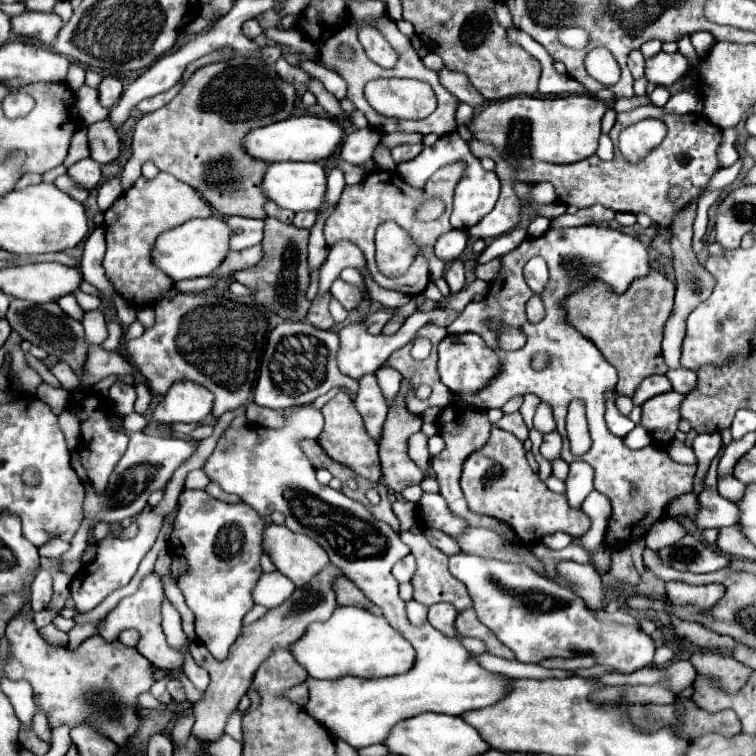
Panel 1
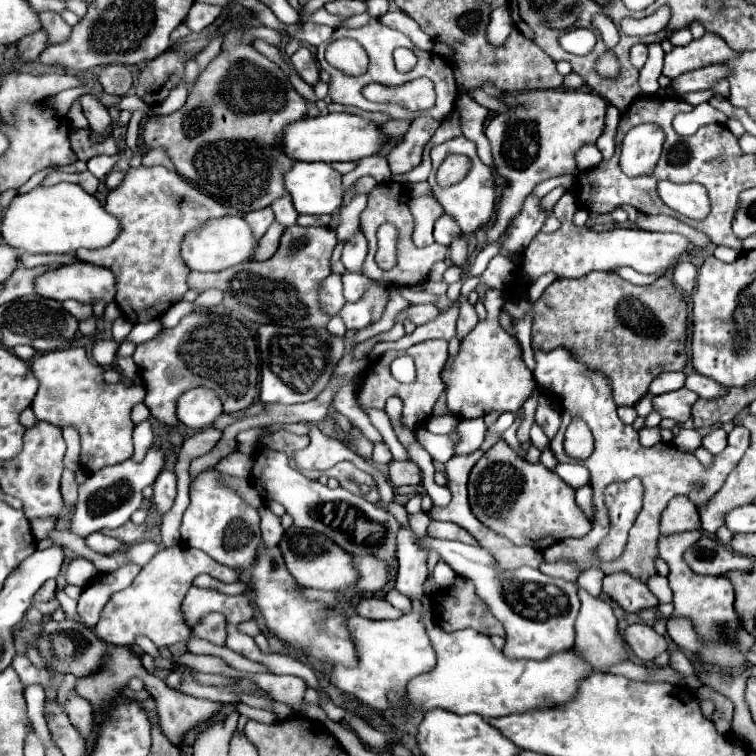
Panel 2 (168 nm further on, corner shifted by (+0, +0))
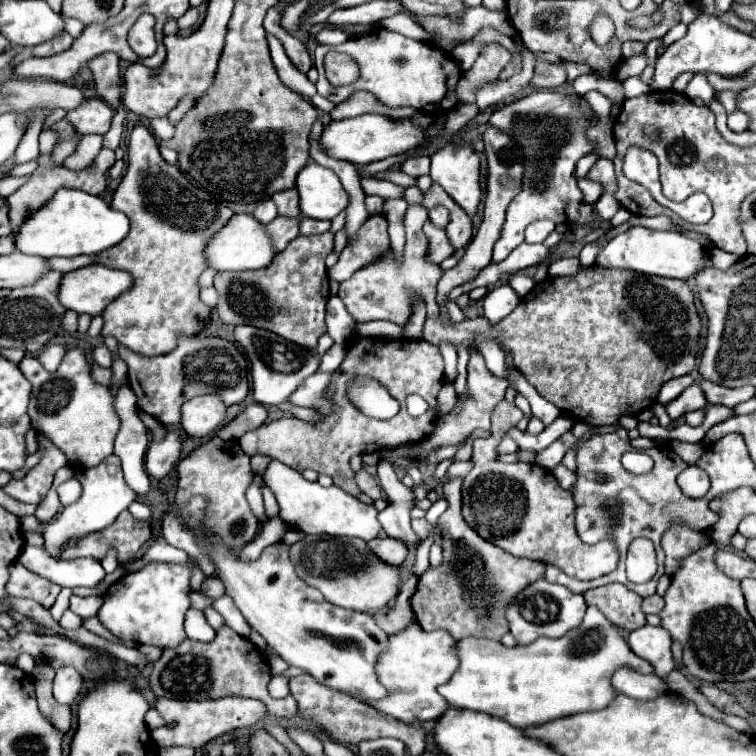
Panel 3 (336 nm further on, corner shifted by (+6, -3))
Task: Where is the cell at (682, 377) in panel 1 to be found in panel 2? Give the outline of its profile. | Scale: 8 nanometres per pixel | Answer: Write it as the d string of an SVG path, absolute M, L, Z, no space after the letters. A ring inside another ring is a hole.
M698 372L688 374L686 388L694 390L696 394L700 394L700 398L720 398L720 396L726 396L726 394L728 394L728 386L718 384L718 382L714 382L712 378L702 376L702 374L698 374Z

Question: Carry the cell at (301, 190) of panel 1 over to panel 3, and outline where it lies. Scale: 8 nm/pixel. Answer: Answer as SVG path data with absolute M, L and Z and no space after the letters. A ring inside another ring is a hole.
M308 163L296 177L300 213L310 219L332 219L348 203L348 195L334 171Z

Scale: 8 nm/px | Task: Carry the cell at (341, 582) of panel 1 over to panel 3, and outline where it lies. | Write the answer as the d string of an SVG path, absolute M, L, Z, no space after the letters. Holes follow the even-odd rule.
M412 575L410 581L406 581L406 585L400 589L396 605L386 613L374 615L374 621L378 621L378 627L382 627L382 631L386 631L388 635L402 631L412 621L414 613L412 613L412 607L410 607L410 599L416 591L416 585L418 585L418 577Z

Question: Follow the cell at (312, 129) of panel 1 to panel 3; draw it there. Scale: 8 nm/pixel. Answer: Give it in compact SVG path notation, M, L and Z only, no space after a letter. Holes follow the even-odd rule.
M360 115L354 119L342 119L342 121L328 123L324 127L318 143L326 151L326 155L330 155L334 159L342 159L352 165L368 165L372 161L386 159L390 155L414 151L416 147L422 147L426 143L426 139L422 135L422 129L414 127L410 123L410 119L392 121L384 115Z

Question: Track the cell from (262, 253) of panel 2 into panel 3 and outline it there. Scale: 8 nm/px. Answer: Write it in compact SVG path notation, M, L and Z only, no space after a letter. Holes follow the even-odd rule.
M276 217L272 223L266 225L266 233L270 235L270 239L274 239L276 253L280 253L298 235L298 223L300 223L300 219Z

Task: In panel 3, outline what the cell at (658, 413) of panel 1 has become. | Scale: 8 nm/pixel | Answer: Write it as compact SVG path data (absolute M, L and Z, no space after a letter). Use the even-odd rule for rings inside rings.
M694 383L694 385L690 385L686 391L682 391L680 397L676 397L674 401L670 401L670 403L666 405L666 413L670 415L672 421L676 421L676 419L682 417L684 413L702 409L702 407L706 407L706 405L708 405L708 403L706 403L706 397L704 397L702 389L698 387L698 383Z

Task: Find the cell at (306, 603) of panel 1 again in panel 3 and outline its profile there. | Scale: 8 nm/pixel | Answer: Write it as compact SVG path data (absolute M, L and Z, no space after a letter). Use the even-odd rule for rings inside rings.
M378 537L378 539L370 541L368 547L370 547L370 551L374 551L374 555L378 555L378 559L382 559L382 563L390 563L394 567L400 565L408 555L406 545L396 539L390 539L390 537Z

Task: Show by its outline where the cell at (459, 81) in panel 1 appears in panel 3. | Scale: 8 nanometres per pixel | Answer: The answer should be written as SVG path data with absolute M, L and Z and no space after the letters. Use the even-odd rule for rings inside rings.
M534 91L492 111L488 123L498 129L506 129L506 133L512 135L518 145L524 147L522 153L526 167L522 191L508 205L502 235L494 243L494 263L504 261L524 241L524 229L530 223L540 219L550 219L554 223L576 221L578 207L582 205L582 193L576 187L576 179L572 173L576 161L592 151L592 145L586 139L590 115L592 109L582 97L562 95L556 91ZM574 99L580 99L580 107L574 107Z

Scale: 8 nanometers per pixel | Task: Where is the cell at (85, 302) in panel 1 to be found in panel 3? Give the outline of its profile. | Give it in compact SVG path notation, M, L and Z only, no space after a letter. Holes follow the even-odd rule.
M66 311L62 317L62 329L68 333L76 333L78 329L78 313L76 311Z

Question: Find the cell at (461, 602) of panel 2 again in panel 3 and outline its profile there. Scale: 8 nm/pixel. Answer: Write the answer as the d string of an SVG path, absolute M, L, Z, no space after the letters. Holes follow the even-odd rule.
M450 479L442 483L442 493L448 501L448 509L438 519L438 527L442 527L444 561L440 567L428 569L420 577L418 589L412 597L412 609L418 625L424 631L444 629L454 639L486 637L498 641L508 633L508 623L504 619L508 599L514 593L520 593L526 583L544 577L544 563L514 557L476 535L476 531L462 519L460 485L462 479Z

